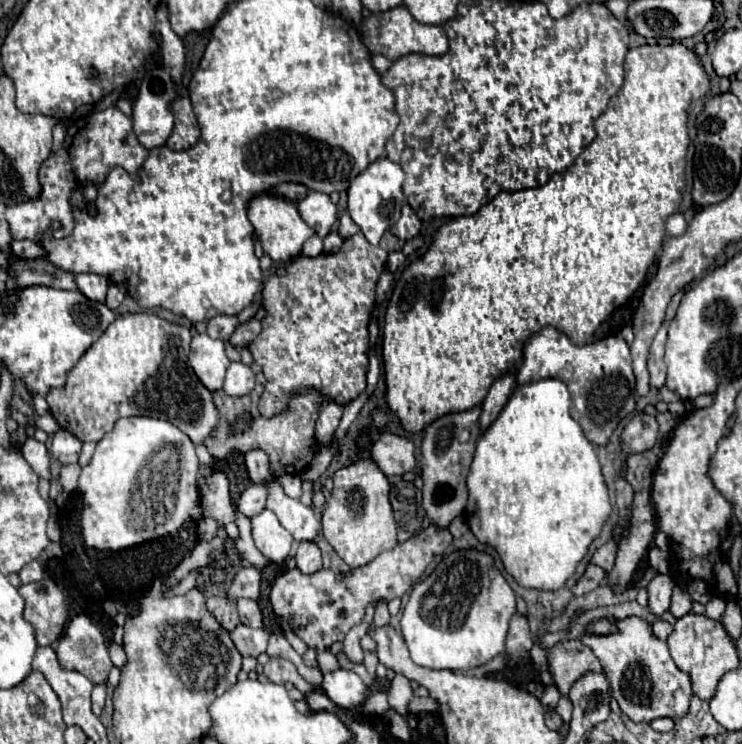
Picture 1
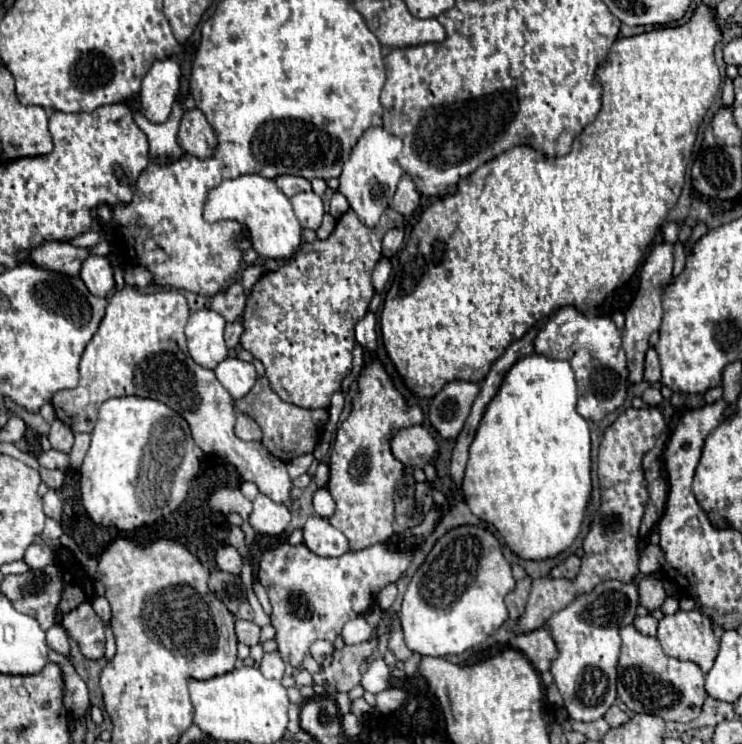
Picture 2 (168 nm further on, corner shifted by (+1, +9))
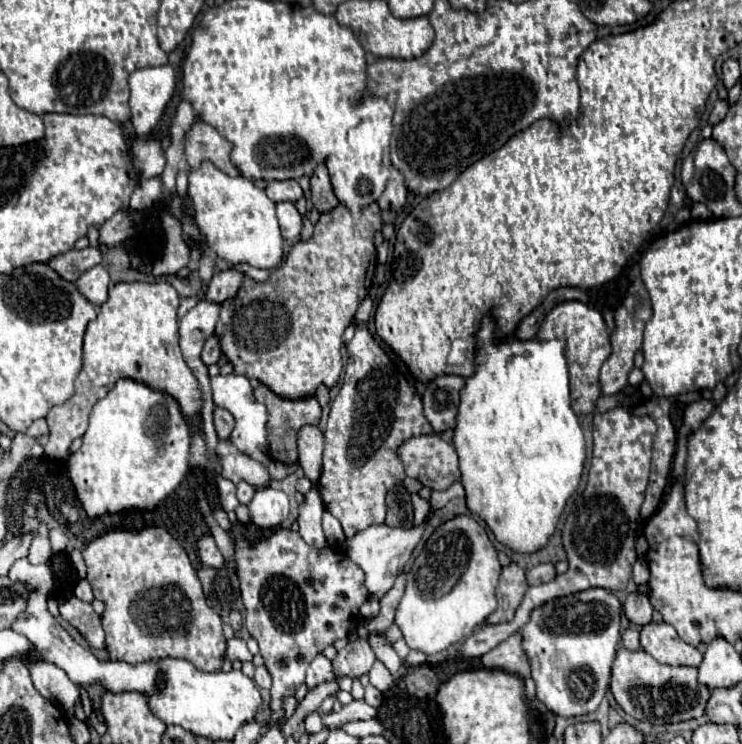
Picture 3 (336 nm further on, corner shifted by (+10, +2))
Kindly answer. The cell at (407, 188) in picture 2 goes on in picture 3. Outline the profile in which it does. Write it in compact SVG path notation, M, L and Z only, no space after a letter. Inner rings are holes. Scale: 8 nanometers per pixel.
M391 168L391 178L387 182L385 192L381 194L381 198L377 200L377 204L381 206L381 210L401 210L407 202L407 188L403 182L403 176L397 168Z

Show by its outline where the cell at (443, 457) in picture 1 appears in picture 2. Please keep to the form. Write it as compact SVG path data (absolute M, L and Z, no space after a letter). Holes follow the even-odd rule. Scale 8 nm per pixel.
M450 381L436 393L428 407L428 419L432 427L442 435L442 439L456 439L470 407L480 391L478 383L470 381Z

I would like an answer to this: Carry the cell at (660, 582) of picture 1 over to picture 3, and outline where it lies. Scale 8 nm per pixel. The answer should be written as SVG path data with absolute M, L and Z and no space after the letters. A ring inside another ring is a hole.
M641 592L629 594L623 610L625 610L625 616L629 618L629 622L633 622L635 626L645 626L651 622L653 606L651 606L647 594L641 594Z

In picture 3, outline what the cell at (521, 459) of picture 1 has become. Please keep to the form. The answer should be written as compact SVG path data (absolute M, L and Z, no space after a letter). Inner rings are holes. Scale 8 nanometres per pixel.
M483 318L477 332L475 374L465 380L465 388L461 390L453 444L459 454L461 484L469 512L477 514L505 548L533 554L547 546L569 496L579 486L585 440L569 402L569 372L563 356L565 344L561 340L521 342L511 338L495 346L493 326L491 318Z

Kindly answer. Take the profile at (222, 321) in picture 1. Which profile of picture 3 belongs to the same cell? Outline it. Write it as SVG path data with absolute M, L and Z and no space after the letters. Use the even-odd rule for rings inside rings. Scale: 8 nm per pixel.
M237 270L217 272L213 276L213 280L209 282L205 300L213 302L213 304L223 304L227 298L233 298L237 294L241 282L243 282L243 274L239 274Z

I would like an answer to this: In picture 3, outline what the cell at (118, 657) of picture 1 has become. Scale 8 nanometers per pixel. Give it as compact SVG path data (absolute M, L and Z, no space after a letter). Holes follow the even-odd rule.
M81 580L81 582L75 586L75 596L77 596L79 600L85 600L87 604L93 602L93 592L91 592L91 586L89 586L87 580Z

